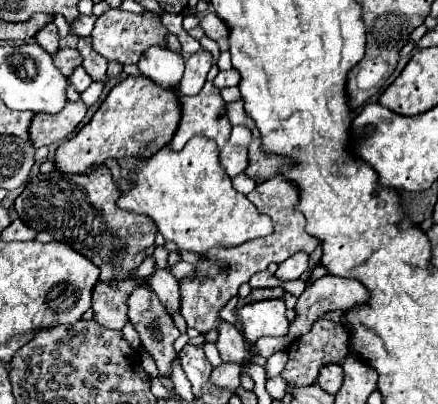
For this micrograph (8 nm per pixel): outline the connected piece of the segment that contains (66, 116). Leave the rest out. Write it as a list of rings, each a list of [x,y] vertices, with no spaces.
[[[69,102],[59,114],[35,114],[29,124],[29,138],[35,148],[59,144],[73,136],[79,122],[83,120],[87,106],[79,102]]]

